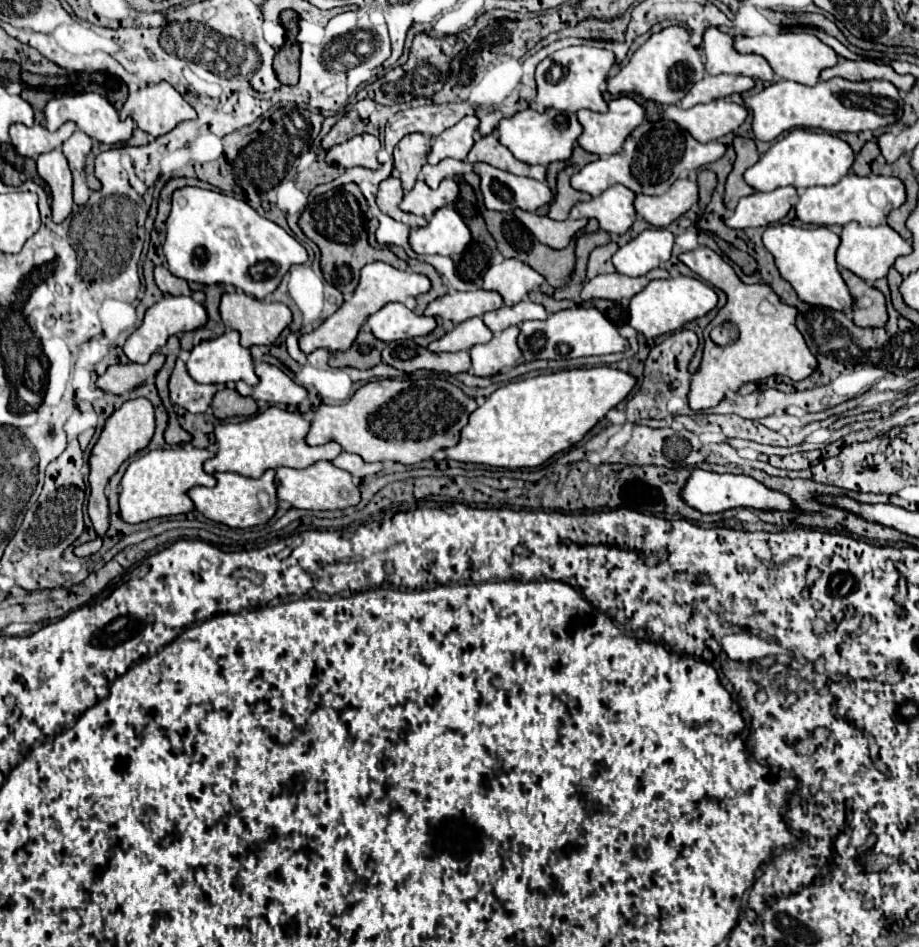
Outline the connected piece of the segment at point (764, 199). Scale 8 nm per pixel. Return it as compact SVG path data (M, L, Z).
M793 186L745 196L739 200L735 214L725 224L729 228L757 228L779 222L781 218L787 216L793 196L795 196Z

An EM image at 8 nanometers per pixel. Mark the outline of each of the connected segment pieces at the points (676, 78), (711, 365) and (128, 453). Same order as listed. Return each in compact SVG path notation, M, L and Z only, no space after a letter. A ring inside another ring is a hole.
M669 26L657 34L651 34L651 38L635 50L617 76L607 82L607 90L613 96L635 92L657 104L677 104L703 76L705 68L701 50L689 42L689 32L683 26Z
M699 246L697 250L691 250L691 252L685 252L679 256L679 260L691 268L695 274L699 274L703 280L711 282L715 288L721 288L725 294L727 294L727 306L721 308L717 312L717 316L709 322L709 326L703 330L703 336L705 336L705 350L703 350L703 362L701 362L701 370L693 376L691 380L691 392L689 392L689 406L691 410L699 412L699 410L705 410L705 408L715 408L723 396L727 392L737 392L743 384L747 382L759 382L759 380L765 380L769 376L787 376L791 378L793 382L801 382L805 380L807 376L811 376L811 372L817 368L817 360L815 356L809 352L801 332L797 330L795 326L795 318L797 318L797 312L793 306L789 304L783 304L779 300L779 296L773 292L771 286L767 284L743 284L739 280L739 276L735 274L735 270L719 256L715 254L711 248L705 248L705 246ZM721 322L733 322L739 326L739 338L729 344L729 346L717 346L711 338L709 338L709 332L711 328L715 328L717 324Z
M135 398L135 400L127 400L119 410L115 410L97 444L93 446L91 450L91 458L89 458L89 466L91 466L91 472L89 472L89 484L91 484L91 498L89 498L89 518L93 522L93 528L99 536L103 536L109 528L109 502L107 502L107 496L105 496L105 486L109 484L111 476L119 470L119 466L131 458L133 454L141 452L143 448L147 448L151 436L155 432L155 418L153 418L153 406L147 398Z

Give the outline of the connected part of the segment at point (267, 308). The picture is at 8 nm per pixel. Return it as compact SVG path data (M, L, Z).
M245 292L223 294L221 298L221 320L227 328L237 330L241 334L241 346L251 348L253 344L273 344L279 334L291 324L291 310L281 302L261 302Z

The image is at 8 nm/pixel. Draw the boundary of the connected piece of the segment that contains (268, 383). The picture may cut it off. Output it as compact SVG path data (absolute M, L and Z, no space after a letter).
M257 362L255 374L259 376L257 386L247 386L245 382L237 382L237 392L241 396L249 396L253 400L263 400L269 404L291 404L291 406L297 406L301 400L307 398L307 390L295 384L277 366Z

